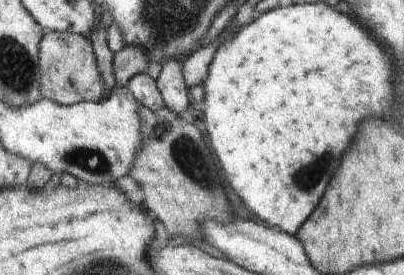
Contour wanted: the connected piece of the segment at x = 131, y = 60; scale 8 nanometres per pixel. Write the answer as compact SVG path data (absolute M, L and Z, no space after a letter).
M126 44L114 54L115 80L120 85L127 85L135 75L146 74L149 62L148 54L143 53L139 45Z

